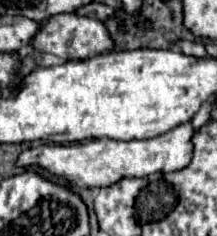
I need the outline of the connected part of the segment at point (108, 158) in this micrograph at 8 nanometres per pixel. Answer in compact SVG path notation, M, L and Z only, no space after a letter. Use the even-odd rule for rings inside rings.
M190 123L178 125L172 131L158 135L154 139L119 141L112 139L90 139L84 143L72 143L66 145L40 145L34 149L26 149L20 153L16 165L26 167L42 167L52 175L58 175L66 181L70 181L76 187L84 189L96 189L96 187L108 187L116 181L122 181L124 177L146 177L156 171L178 171L188 167L192 159L192 139L194 129Z

